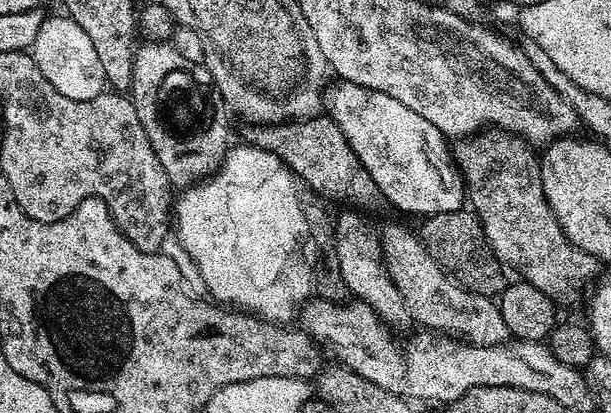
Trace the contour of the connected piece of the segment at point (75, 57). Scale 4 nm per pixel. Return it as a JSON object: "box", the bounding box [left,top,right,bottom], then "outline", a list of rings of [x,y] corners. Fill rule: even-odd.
{"box":[30,16,107,101],"outline":[[[69,16],[45,17],[36,34],[30,55],[44,74],[44,78],[62,96],[70,100],[91,101],[96,96],[102,94],[107,87],[106,73],[100,61],[100,56],[96,53],[96,48],[92,45],[92,40],[84,28],[80,28]]]}

